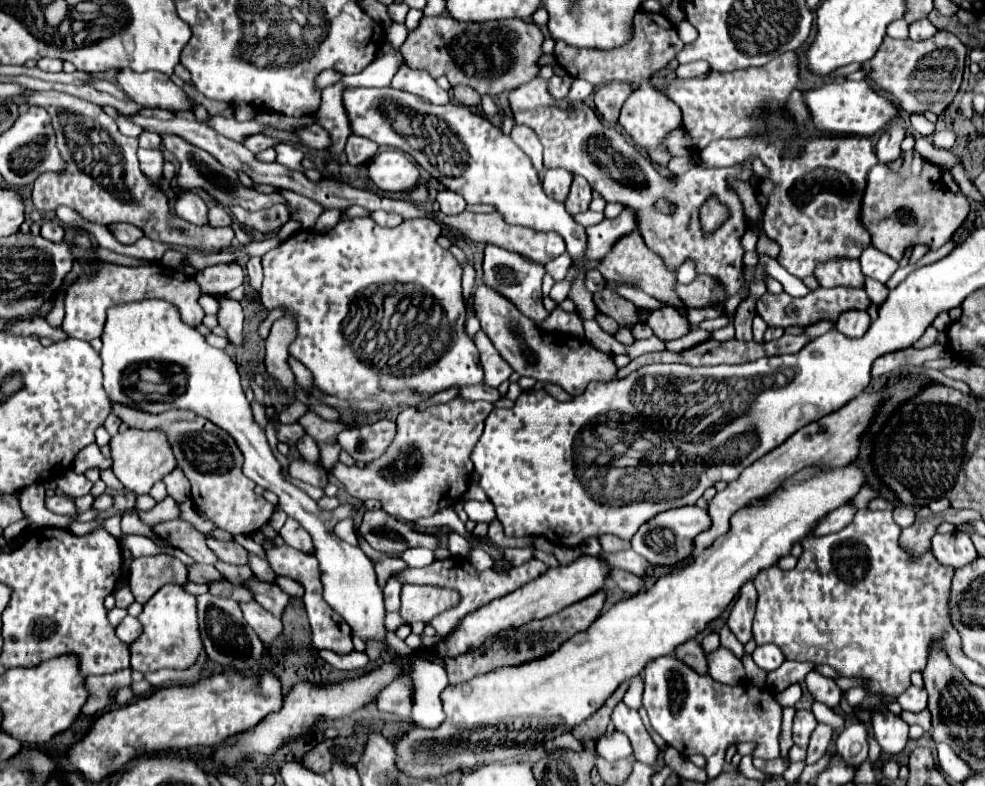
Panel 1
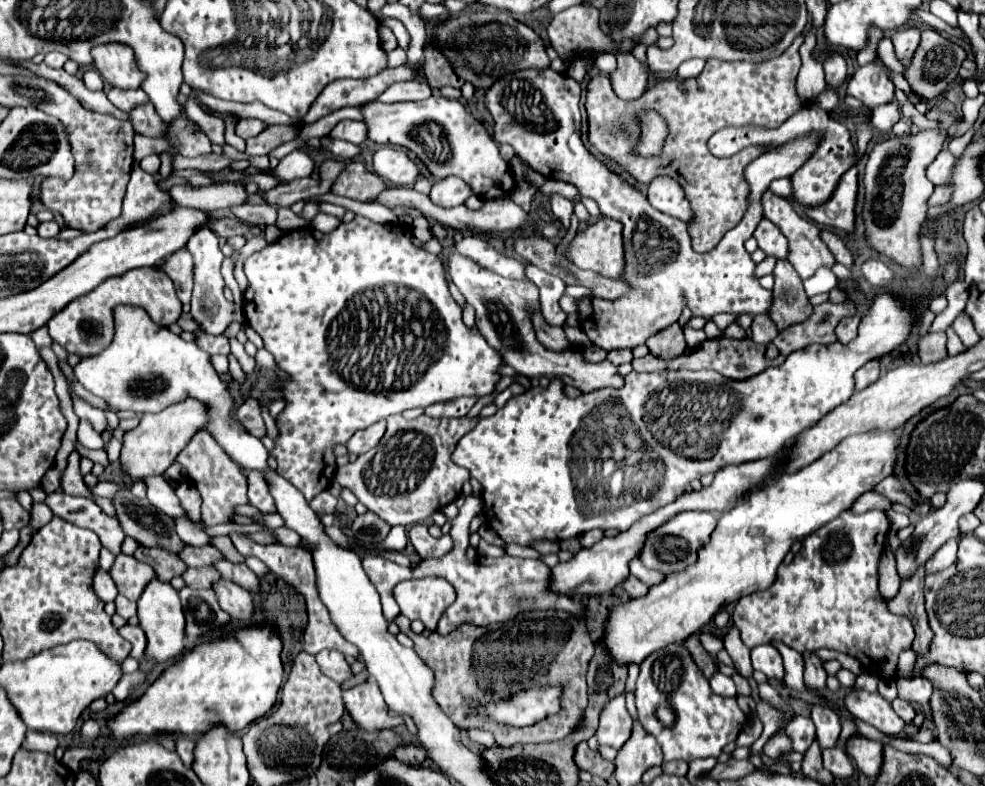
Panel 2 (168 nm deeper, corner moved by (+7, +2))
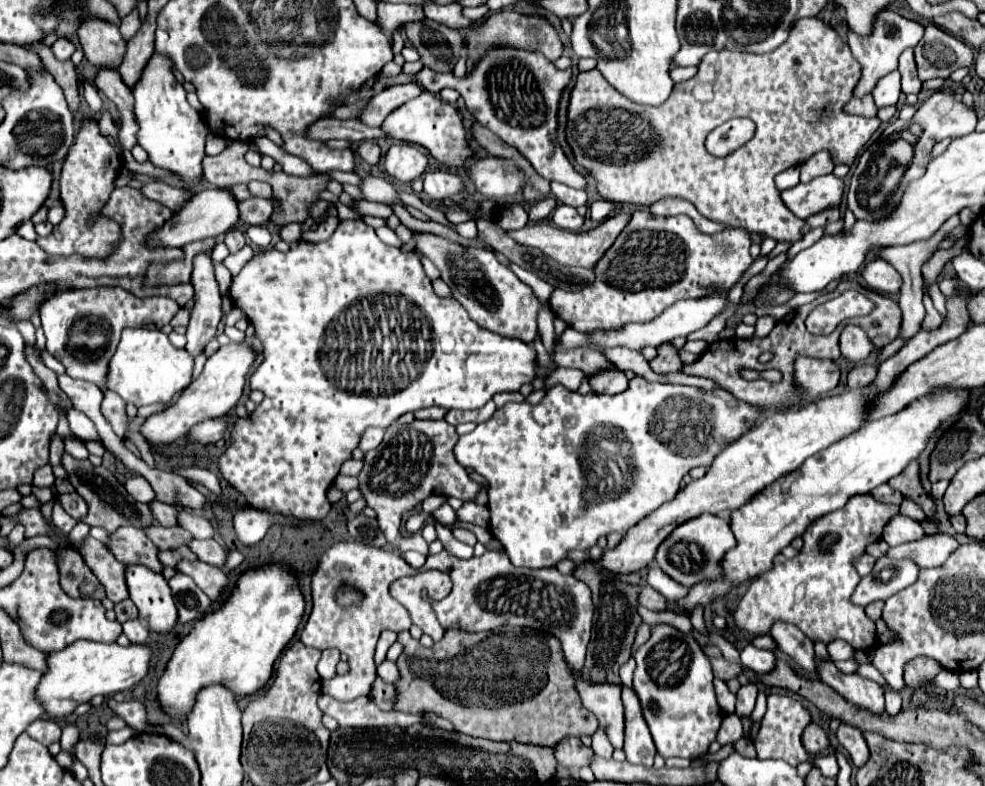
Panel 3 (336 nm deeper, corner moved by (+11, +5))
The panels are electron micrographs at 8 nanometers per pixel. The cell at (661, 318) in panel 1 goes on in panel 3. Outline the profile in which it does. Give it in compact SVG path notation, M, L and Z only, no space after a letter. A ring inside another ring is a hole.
M662 344L658 348L658 356L650 362L650 368L658 374L666 374L666 372L678 372L682 366L682 360L678 358L678 352L670 346L670 344Z

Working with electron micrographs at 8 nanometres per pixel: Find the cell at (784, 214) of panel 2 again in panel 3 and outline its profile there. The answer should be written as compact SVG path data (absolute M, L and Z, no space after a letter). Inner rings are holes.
M800 18L792 30L790 30L790 36L788 36L788 42L784 42L782 46L778 46L774 52L768 52L768 54L744 54L744 52L734 52L734 50L722 50L722 52L710 52L704 56L704 60L700 62L698 66L698 74L686 82L680 82L674 86L670 98L660 104L660 106L642 106L642 104L634 104L630 102L628 98L624 98L616 88L612 88L604 78L602 74L594 68L594 70L588 70L588 72L580 72L576 76L576 84L574 88L570 90L570 102L568 102L568 120L566 120L566 142L570 144L572 152L574 152L574 158L576 162L596 180L596 190L600 194L602 200L608 200L608 202L618 202L618 204L634 204L634 206L650 206L652 202L658 202L660 198L666 198L666 196L676 196L676 198L684 198L688 202L692 202L698 212L710 220L716 220L716 222L726 222L730 224L732 228L746 228L746 230L752 230L752 232L764 232L764 236L770 236L778 242L798 242L802 238L800 234L800 228L804 226L804 220L796 218L782 202L780 198L780 192L774 190L774 176L790 166L796 166L800 164L802 160L808 160L812 154L820 152L820 150L828 150L832 152L832 162L834 164L852 164L856 154L862 150L862 146L870 140L870 136L880 128L880 118L874 116L874 118L862 118L862 116L852 116L852 114L846 114L844 112L844 104L850 102L852 98L852 92L856 88L860 80L860 64L852 58L852 52L848 48L846 42L842 42L842 38L838 36L836 28L826 24L824 20L820 18ZM734 116L746 116L750 120L754 120L756 124L756 134L750 142L746 142L744 146L740 146L738 150L734 150L732 154L724 156L724 158L716 158L712 156L705 147L706 136L710 130L714 130L716 126L720 126L722 122L734 118ZM622 144L626 144L626 150L628 148L634 148L634 156L640 154L640 150L644 152L644 158L638 158L634 162L628 160L626 154L620 154L618 148L624 148Z

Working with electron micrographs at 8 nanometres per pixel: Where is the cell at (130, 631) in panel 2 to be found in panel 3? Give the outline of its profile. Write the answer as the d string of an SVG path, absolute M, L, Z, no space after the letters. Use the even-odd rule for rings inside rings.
M128 620L124 622L124 634L130 642L146 642L148 640L148 628L140 620Z

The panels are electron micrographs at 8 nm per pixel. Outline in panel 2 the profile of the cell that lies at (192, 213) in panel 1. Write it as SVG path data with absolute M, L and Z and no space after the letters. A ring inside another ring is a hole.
M204 225L204 229L196 229L196 233L188 239L188 251L194 257L194 293L192 293L192 315L199 323L202 332L220 335L232 321L244 321L244 313L236 311L236 303L226 301L224 297L224 279L220 273L222 251L218 247L218 237Z

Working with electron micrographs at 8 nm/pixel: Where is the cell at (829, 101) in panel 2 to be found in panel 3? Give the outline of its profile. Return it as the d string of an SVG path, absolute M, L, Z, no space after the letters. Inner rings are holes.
M880 10L874 18L874 24L872 24L872 32L870 36L858 36L856 32L848 32L848 44L852 48L852 54L854 58L860 62L862 66L862 78L858 82L858 86L854 89L853 96L860 98L864 94L870 94L872 88L876 86L876 82L886 76L888 72L896 70L898 68L898 56L906 50L906 48L914 48L920 38L924 36L924 24L920 22L914 22L914 20L908 20L900 14L894 14L892 10Z

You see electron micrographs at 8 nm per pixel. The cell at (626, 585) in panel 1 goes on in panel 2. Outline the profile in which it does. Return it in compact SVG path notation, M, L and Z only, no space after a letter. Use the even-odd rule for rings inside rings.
M628 575L628 577L624 579L622 587L624 587L624 591L626 591L630 597L642 597L642 595L648 593L648 587L646 587L642 581L638 581L634 575Z

